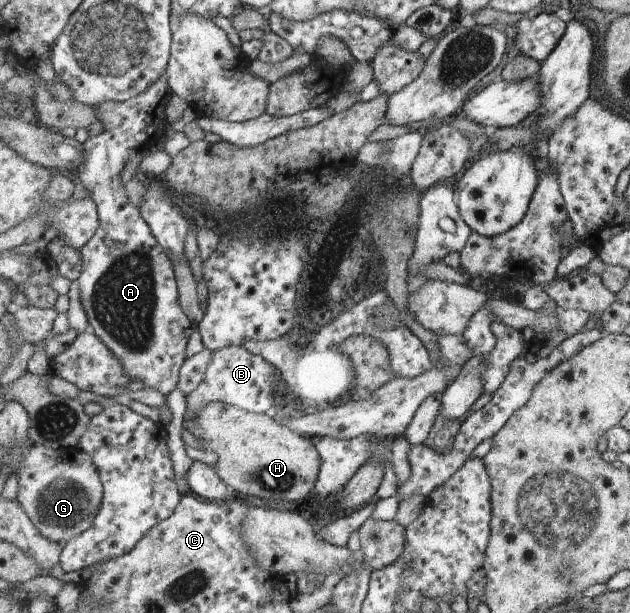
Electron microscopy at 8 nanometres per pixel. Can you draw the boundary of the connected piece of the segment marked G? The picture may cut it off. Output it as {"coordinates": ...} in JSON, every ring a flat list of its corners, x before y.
{"coordinates":[[35,444,18,466,17,499,42,536,66,544,92,528,104,498,104,482,92,460,79,447,50,450]]}

